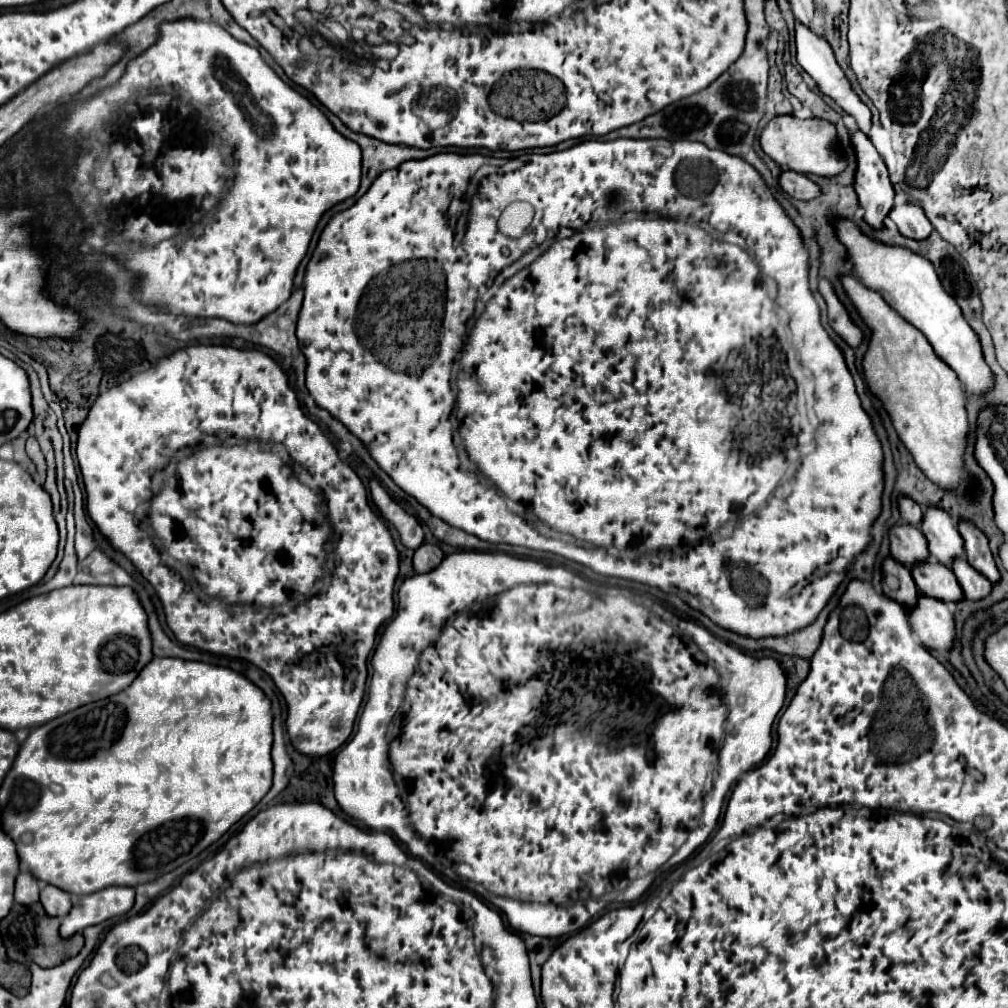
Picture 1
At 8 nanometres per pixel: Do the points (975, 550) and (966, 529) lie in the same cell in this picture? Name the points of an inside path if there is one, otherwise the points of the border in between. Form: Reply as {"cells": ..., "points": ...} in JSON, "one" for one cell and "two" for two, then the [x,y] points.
{"cells":"one","points":[[971,540]]}

